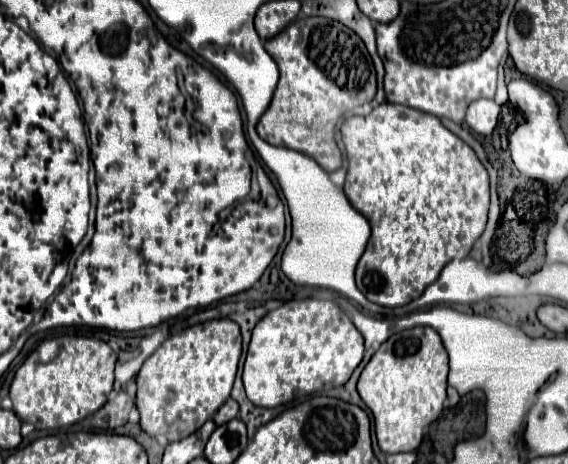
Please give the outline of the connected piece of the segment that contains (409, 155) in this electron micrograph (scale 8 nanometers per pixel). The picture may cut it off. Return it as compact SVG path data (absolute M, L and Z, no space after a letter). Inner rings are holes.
M384 102L366 116L350 116L340 132L348 156L344 192L372 226L366 252L356 266L356 286L374 304L404 306L416 300L450 260L466 258L472 244L482 236L490 206L488 172L474 150L444 128L436 116L400 104Z

